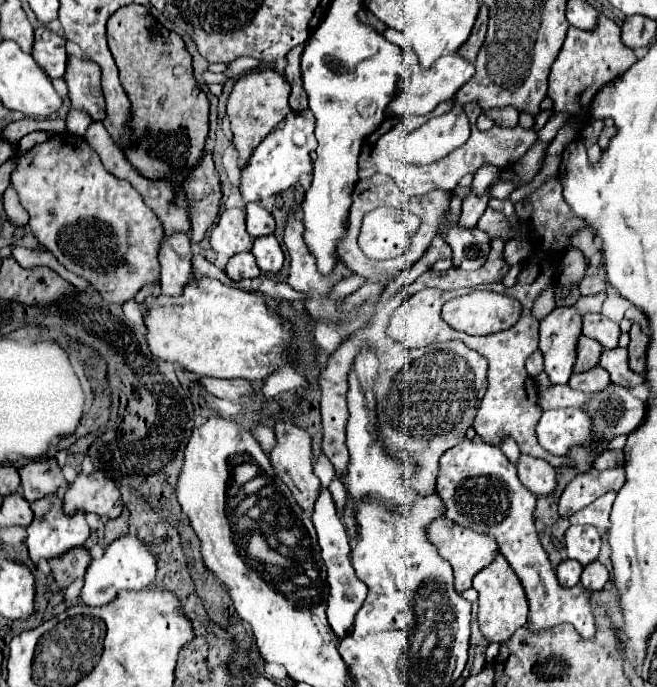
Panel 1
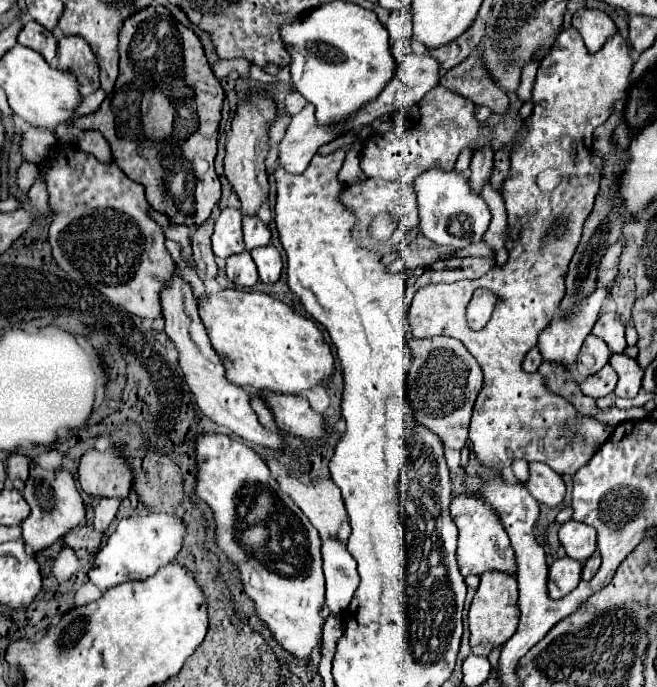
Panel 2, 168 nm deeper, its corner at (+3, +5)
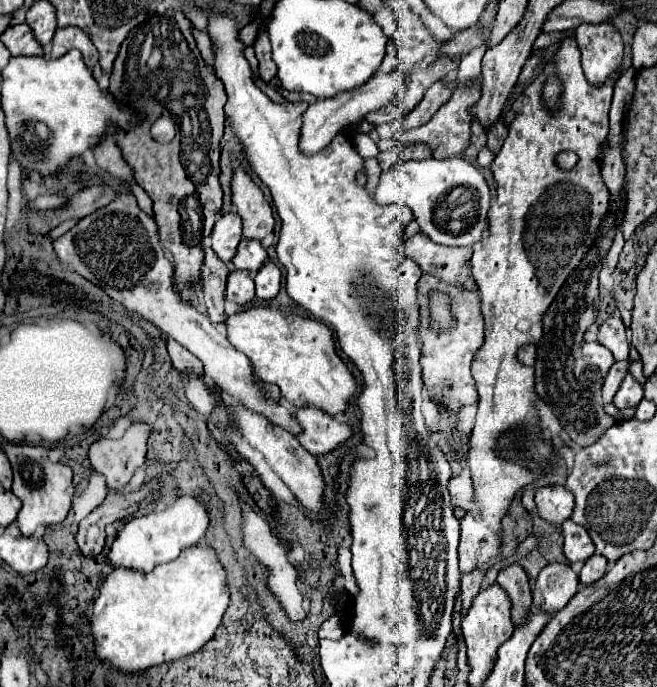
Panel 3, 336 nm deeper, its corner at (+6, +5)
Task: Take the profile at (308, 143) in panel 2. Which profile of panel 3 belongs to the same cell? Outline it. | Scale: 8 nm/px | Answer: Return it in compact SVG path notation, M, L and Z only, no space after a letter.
M393 70L389 74L379 74L379 76L371 78L369 82L365 82L359 88L353 88L349 92L341 92L341 94L337 94L333 98L325 98L325 100L319 100L319 102L311 104L307 108L307 112L303 114L301 148L307 154L323 150L335 138L335 134L339 134L345 126L357 124L361 118L365 118L365 114L369 114L373 110L379 110L381 106L387 106L403 86L405 86L405 74L399 72L399 70Z

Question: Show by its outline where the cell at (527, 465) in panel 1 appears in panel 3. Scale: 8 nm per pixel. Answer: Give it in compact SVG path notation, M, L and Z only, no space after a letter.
M545 486L535 492L539 516L561 530L561 524L571 518L575 508L575 496L563 486Z

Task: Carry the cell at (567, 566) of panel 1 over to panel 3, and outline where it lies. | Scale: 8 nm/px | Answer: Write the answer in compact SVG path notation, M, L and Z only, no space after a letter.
M547 564L539 576L533 590L533 604L547 612L555 614L569 604L579 586L579 576L569 564Z

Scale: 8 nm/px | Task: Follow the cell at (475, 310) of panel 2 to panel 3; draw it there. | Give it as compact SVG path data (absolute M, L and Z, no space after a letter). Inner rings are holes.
M423 273L418 284L417 299L420 305L419 336L423 342L421 352L421 368L423 368L423 380L429 390L429 394L443 406L443 410L449 410L447 398L453 396L459 406L469 406L477 398L475 380L471 376L471 362L479 346L483 344L485 323L481 313L479 290L467 290L456 285L446 284L430 274ZM432 291L447 293L451 297L451 312L455 318L455 326L449 330L433 330L431 328L431 316L429 311L428 294Z

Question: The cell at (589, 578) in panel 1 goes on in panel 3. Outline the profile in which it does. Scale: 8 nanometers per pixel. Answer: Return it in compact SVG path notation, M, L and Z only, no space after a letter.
M593 554L581 568L579 580L581 580L581 584L587 586L587 584L593 584L595 580L599 580L601 576L605 576L605 572L607 572L607 558L601 554Z

